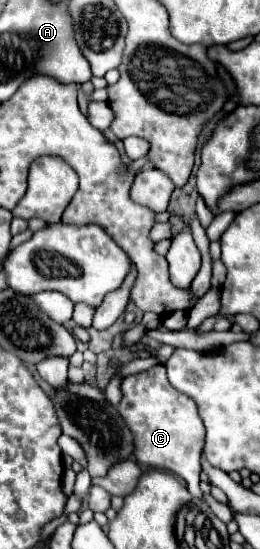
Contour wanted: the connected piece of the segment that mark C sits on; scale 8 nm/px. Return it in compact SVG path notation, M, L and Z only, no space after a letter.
M162 364L126 376L122 380L122 400L116 406L120 418L124 418L128 430L134 436L134 456L142 466L158 468L176 474L186 482L192 496L202 498L200 490L200 454L204 446L204 424L198 416L198 408L180 390L172 388Z

